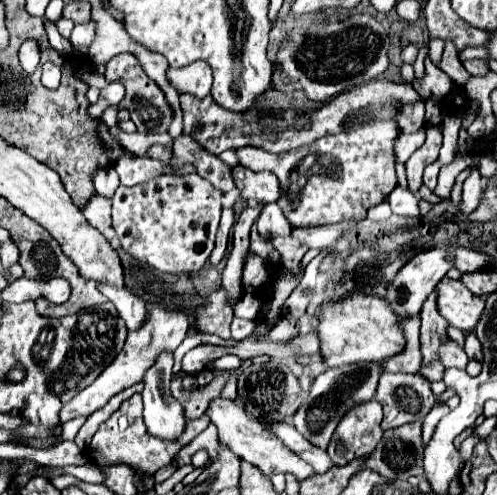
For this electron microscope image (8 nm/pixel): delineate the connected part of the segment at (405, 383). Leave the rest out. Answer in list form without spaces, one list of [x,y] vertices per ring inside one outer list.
[[[383,373],[375,399],[383,405],[383,431],[421,421],[435,405],[431,383],[421,373]]]

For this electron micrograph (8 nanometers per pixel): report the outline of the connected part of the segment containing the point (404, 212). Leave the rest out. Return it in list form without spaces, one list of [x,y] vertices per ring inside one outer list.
[[[397,186],[390,193],[388,202],[395,215],[406,218],[420,217],[418,200],[408,188]]]

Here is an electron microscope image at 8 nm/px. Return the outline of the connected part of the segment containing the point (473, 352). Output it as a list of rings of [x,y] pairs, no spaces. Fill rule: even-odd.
[[[473,333],[467,335],[467,339],[465,339],[465,353],[467,353],[469,357],[481,359],[481,343],[479,343],[479,339],[477,339]]]

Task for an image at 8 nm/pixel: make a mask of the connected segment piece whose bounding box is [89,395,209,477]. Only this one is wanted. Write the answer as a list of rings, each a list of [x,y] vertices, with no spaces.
[[[133,395],[131,399],[123,401],[121,407],[97,429],[97,433],[91,439],[91,449],[97,449],[97,459],[109,459],[105,465],[135,465],[141,471],[147,473],[147,477],[153,477],[161,467],[173,463],[175,455],[183,445],[187,445],[193,437],[197,437],[205,427],[209,425],[207,417],[199,417],[193,421],[187,421],[185,435],[181,441],[163,441],[147,433],[143,417],[141,417],[141,395]]]

